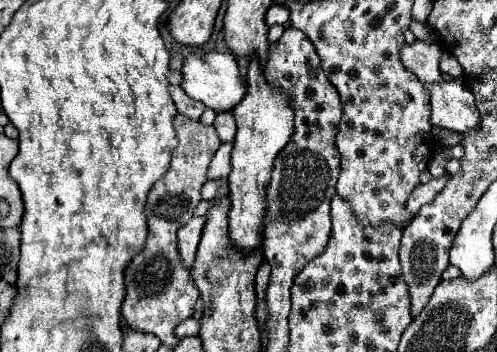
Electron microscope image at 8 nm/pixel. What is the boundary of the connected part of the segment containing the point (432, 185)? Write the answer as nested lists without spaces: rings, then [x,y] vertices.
[[[445,174],[445,176],[441,176],[441,178],[435,178],[435,180],[429,180],[427,184],[419,184],[413,192],[411,192],[411,196],[409,196],[409,200],[407,200],[407,208],[411,210],[411,212],[417,212],[423,204],[429,204],[429,200],[433,200],[433,196],[437,194],[437,192],[441,192],[441,188],[445,186],[445,180],[447,180],[449,176]]]

